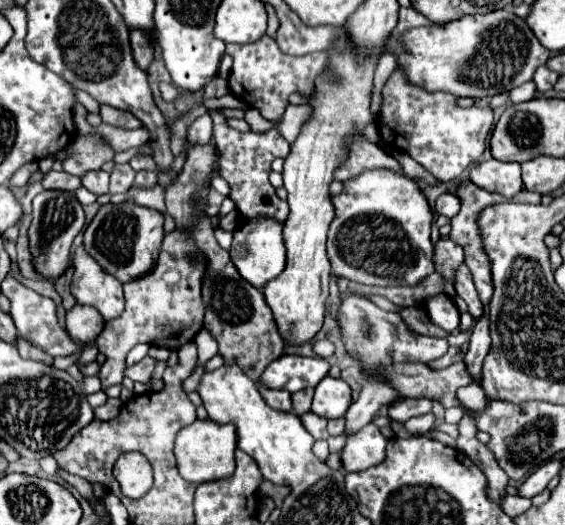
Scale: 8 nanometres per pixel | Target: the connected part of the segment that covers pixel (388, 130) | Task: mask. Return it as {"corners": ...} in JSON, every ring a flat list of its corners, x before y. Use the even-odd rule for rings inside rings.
{"corners":[[397,69,391,73,383,87,383,105,377,119,381,139,409,153,419,165,433,173,439,181,447,183,457,179,471,163,477,163,485,151,487,135,493,127,491,107,461,109,449,93,429,93,409,85]]}

